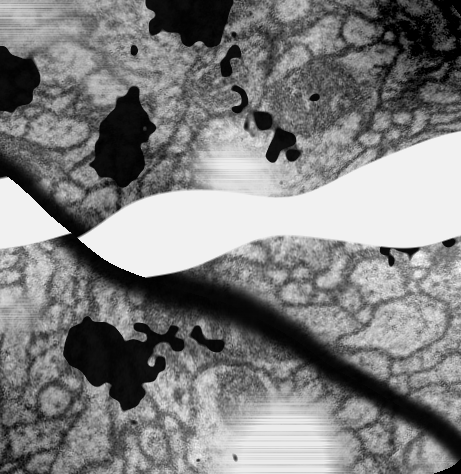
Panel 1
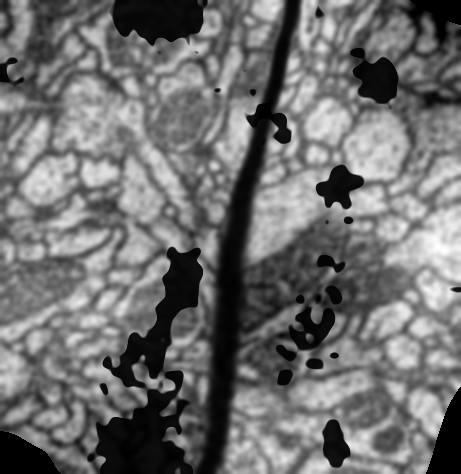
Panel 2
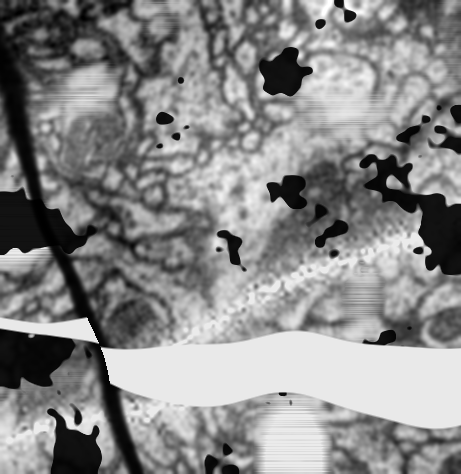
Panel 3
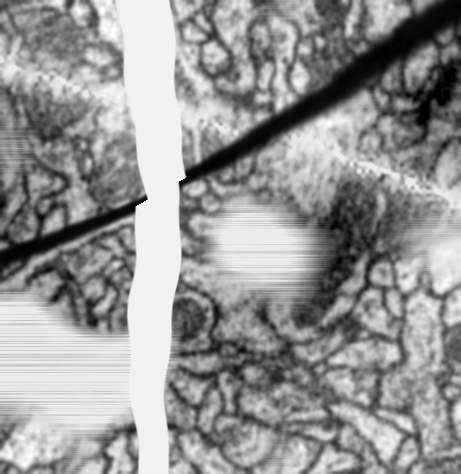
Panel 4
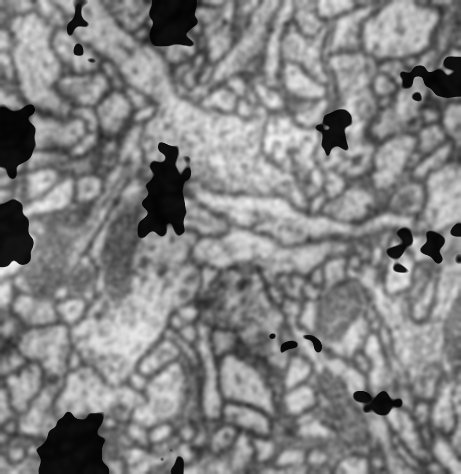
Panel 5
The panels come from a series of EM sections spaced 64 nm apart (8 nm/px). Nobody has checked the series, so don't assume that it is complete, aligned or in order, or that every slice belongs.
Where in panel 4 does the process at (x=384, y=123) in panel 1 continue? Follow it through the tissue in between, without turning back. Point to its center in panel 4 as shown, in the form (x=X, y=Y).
(x=267, y=69)

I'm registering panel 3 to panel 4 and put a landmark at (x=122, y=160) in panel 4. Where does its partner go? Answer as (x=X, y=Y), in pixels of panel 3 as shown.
(x=96, y=135)

